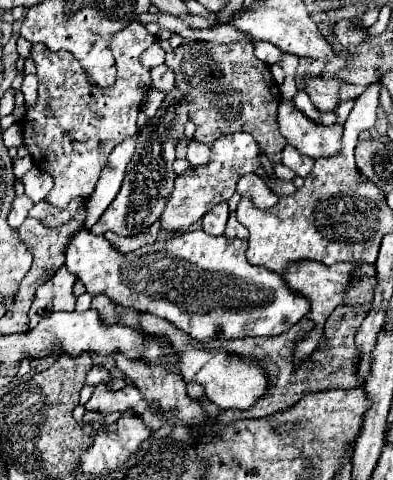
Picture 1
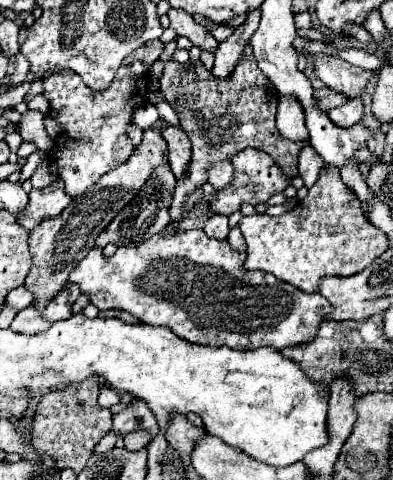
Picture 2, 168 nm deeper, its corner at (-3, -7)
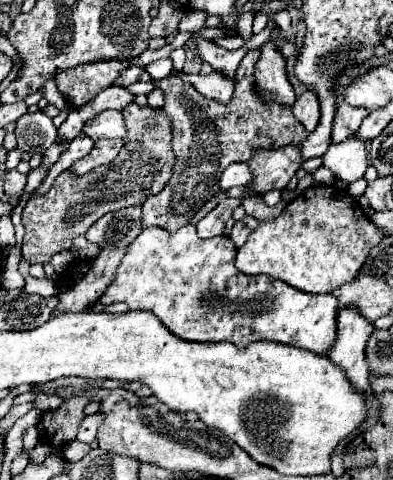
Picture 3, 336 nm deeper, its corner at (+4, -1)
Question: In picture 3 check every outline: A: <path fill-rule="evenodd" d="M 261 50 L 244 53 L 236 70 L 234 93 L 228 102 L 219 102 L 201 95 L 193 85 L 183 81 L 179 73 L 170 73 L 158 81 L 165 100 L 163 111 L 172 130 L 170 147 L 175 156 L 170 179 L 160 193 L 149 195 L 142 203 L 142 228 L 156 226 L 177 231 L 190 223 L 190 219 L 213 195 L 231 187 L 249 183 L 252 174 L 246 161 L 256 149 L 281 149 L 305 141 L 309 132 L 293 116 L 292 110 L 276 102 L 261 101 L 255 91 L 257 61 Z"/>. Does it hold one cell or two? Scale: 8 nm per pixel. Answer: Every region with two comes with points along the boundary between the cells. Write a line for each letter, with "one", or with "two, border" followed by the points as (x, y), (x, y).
A: two, border (245, 162), (230, 162), (221, 171), (217, 179), (220, 190)

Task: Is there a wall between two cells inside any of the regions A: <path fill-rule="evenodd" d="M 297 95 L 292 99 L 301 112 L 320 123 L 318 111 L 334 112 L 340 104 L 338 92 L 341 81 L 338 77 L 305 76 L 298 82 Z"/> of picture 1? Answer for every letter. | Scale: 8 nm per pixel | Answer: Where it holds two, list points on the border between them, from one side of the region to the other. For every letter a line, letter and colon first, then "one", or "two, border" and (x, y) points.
A: two, border (299, 88), (302, 88), (307, 93), (312, 104), (318, 110)

